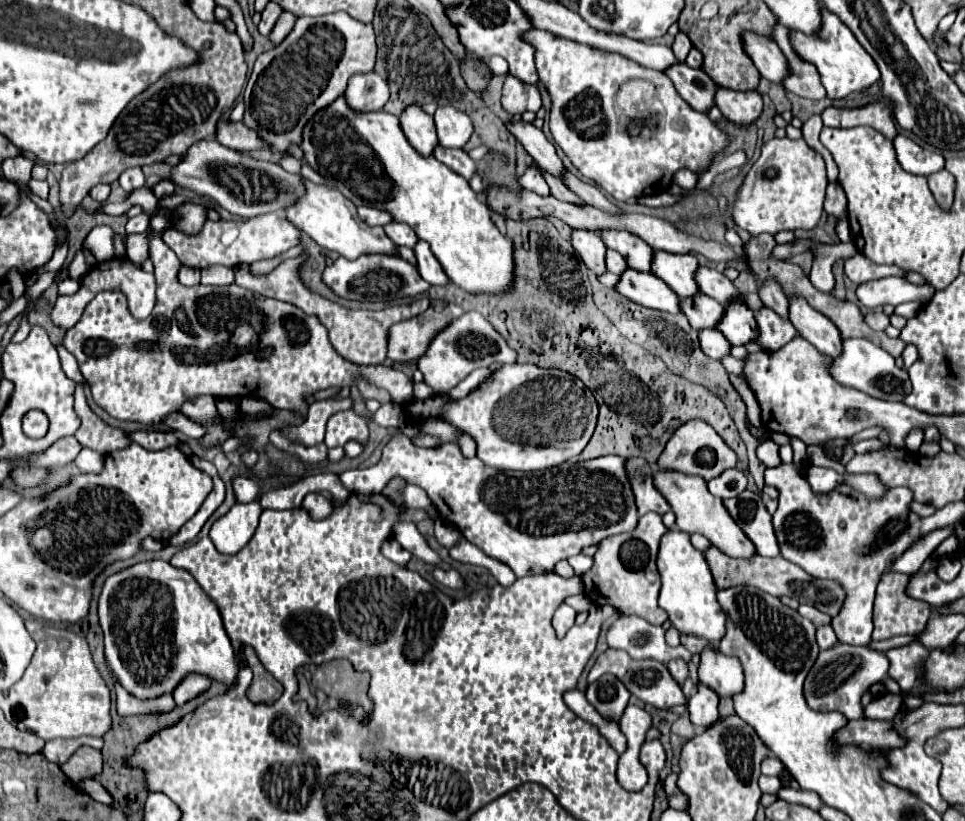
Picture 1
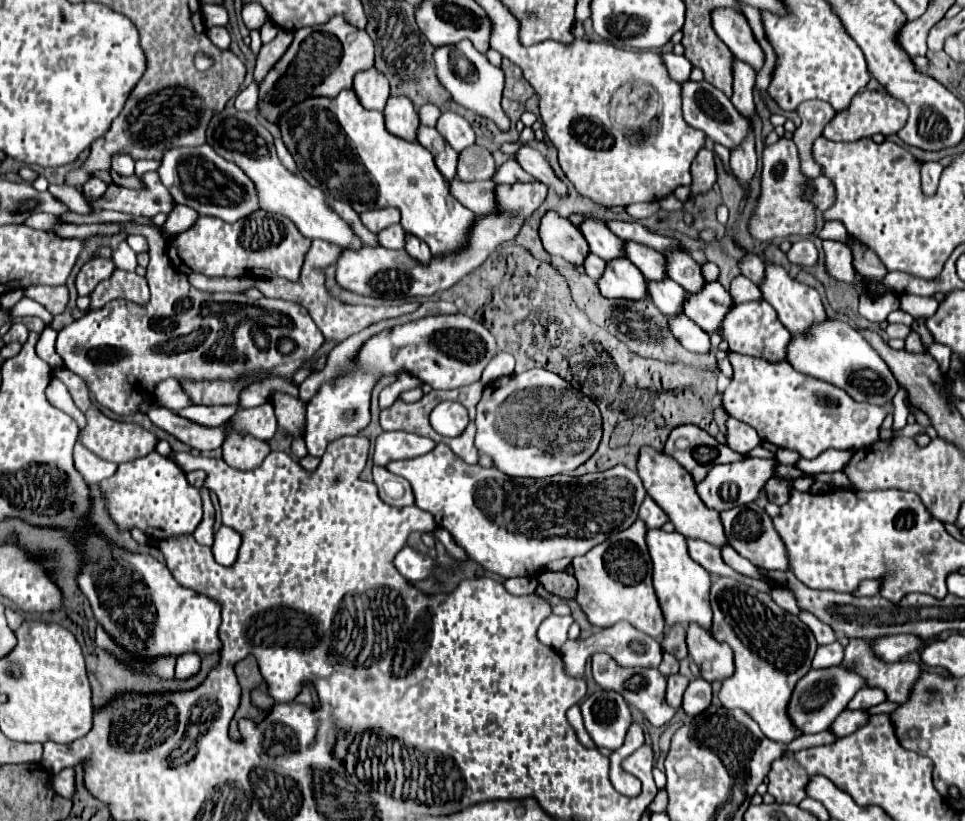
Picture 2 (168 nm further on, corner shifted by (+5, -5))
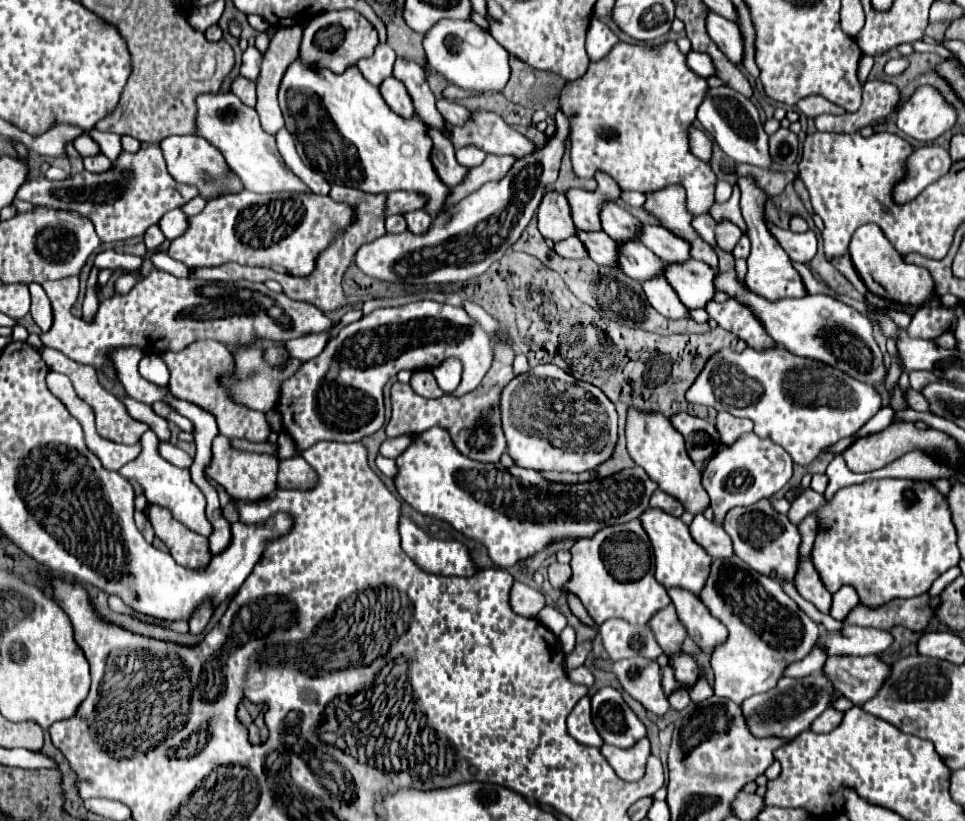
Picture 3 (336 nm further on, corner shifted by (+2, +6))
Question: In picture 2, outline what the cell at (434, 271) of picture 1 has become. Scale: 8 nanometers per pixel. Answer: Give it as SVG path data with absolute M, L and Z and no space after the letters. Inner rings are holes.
M406 234L406 252L412 258L416 258L420 264L428 264L430 258L432 258L430 248L426 246L426 242L422 242L422 240L418 240L416 236L410 236L410 234Z

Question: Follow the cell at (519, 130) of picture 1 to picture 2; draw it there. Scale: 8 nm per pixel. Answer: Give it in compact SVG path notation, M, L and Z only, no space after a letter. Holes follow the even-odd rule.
M460 40L458 44L450 44L450 46L438 46L434 50L434 64L436 64L434 72L438 76L438 82L450 92L450 96L460 106L494 120L502 130L508 128L506 124L510 124L510 120L506 118L500 106L502 90L504 90L504 72L502 68L490 64L488 58L480 54L470 40Z

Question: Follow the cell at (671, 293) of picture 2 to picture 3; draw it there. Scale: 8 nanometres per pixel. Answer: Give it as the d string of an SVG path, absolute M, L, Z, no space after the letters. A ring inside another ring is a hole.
M641 241L623 243L621 249L621 271L625 271L631 279L645 283L653 277L663 277L665 263L645 245L641 245Z

